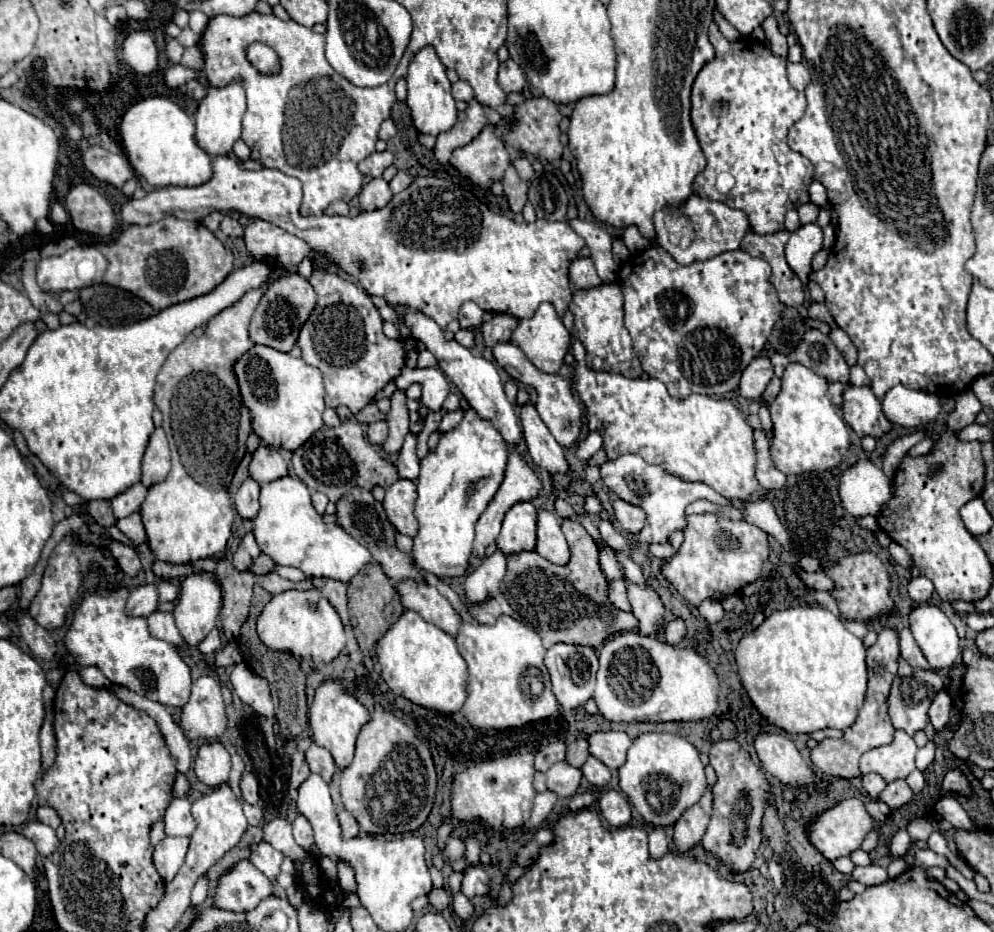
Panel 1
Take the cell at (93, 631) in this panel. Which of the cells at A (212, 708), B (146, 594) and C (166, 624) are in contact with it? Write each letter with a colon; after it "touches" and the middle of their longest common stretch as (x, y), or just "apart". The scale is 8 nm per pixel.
A: touches (189, 695)
B: touches (126, 613)
C: touches (156, 636)

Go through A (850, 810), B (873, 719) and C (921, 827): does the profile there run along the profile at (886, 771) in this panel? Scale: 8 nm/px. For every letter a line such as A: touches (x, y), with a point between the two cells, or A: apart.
A: apart
B: touches (873, 747)
C: apart

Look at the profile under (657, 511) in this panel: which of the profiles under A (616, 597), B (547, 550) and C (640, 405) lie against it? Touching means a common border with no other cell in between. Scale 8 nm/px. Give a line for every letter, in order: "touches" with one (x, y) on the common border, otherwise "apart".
A: apart
B: apart
C: touches (671, 473)

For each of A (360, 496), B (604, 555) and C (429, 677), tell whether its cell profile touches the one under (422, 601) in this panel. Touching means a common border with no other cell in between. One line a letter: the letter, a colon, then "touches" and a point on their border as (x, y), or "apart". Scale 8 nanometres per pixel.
A: touches (411, 579)
B: apart
C: touches (430, 622)

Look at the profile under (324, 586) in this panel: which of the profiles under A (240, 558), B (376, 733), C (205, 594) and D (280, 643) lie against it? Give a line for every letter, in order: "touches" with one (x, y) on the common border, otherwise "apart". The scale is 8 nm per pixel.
A: apart
B: apart
C: apart
D: touches (331, 605)

